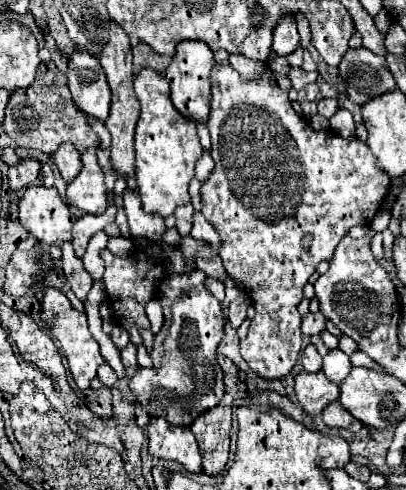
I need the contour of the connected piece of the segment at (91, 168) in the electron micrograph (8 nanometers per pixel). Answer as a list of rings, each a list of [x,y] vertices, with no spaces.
[[[89,148],[81,154],[83,170],[71,184],[67,184],[69,204],[87,214],[103,214],[107,210],[107,188],[95,150],[97,148]]]

